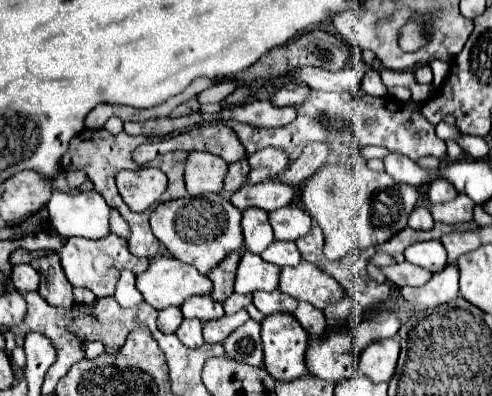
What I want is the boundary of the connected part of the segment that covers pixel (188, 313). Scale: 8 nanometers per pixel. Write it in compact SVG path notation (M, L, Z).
M192 296L182 306L184 318L198 318L200 322L216 320L224 316L224 308L220 302L212 300L210 296Z

